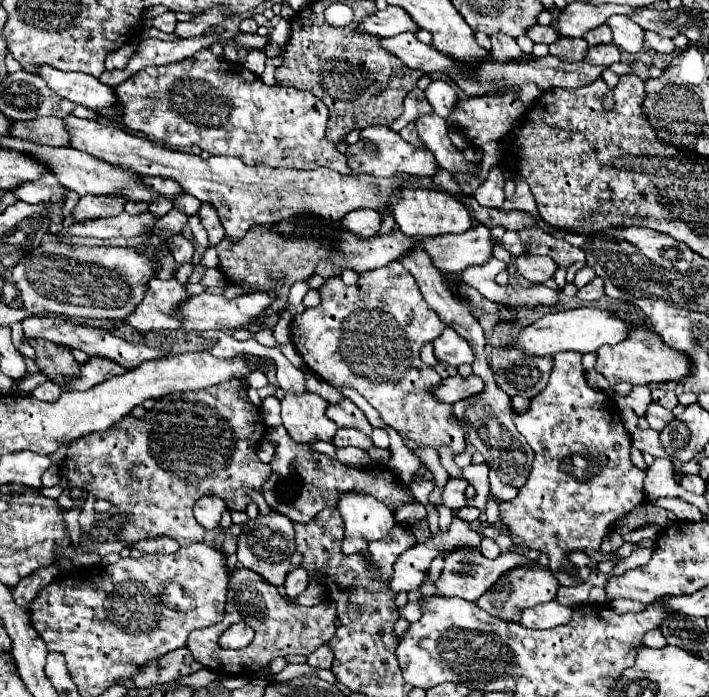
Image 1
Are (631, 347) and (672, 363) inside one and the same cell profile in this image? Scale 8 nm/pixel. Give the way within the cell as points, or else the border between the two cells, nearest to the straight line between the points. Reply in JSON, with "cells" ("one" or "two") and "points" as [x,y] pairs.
{"cells":"one","points":[[652,356]]}

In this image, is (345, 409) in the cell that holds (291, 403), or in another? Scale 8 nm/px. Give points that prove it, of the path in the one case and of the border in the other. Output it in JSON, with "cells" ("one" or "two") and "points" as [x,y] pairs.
{"cells":"two","points":[[329,405],[329,408],[327,409],[327,417],[330,418],[330,420],[334,420],[334,422],[336,422],[336,424],[339,427]]}

